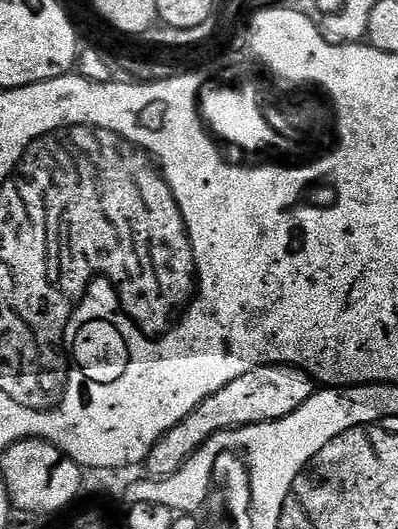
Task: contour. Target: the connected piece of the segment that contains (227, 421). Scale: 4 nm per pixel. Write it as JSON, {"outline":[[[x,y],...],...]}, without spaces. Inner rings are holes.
{"outline":[[[266,364],[263,368],[256,368],[247,374],[243,374],[235,382],[223,386],[209,400],[205,400],[183,422],[179,422],[161,441],[154,446],[151,454],[146,458],[143,468],[149,472],[150,477],[162,480],[175,470],[179,470],[203,445],[210,436],[217,433],[228,433],[236,429],[239,422],[245,422],[253,418],[266,420],[281,420],[287,414],[299,410],[303,402],[313,397],[315,381],[308,372],[297,366],[287,364]],[[253,415],[253,416],[249,416]]]}

